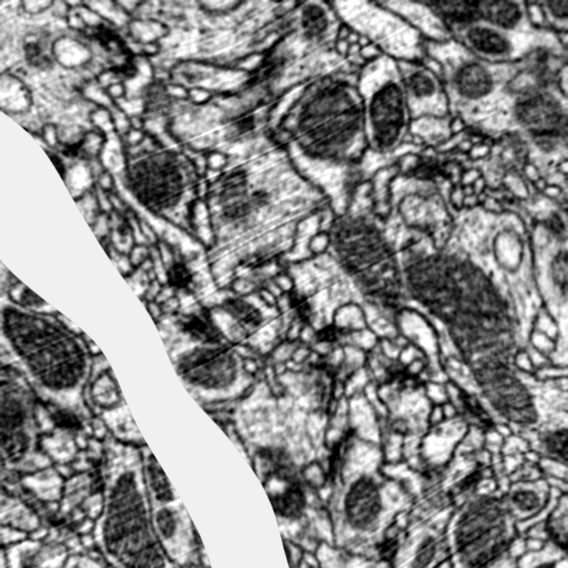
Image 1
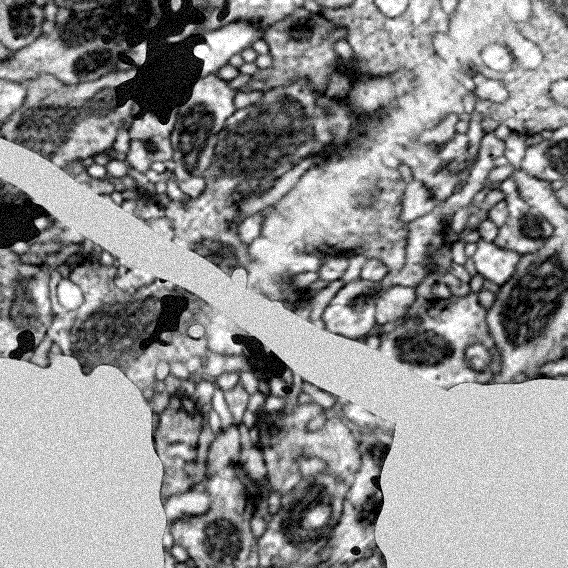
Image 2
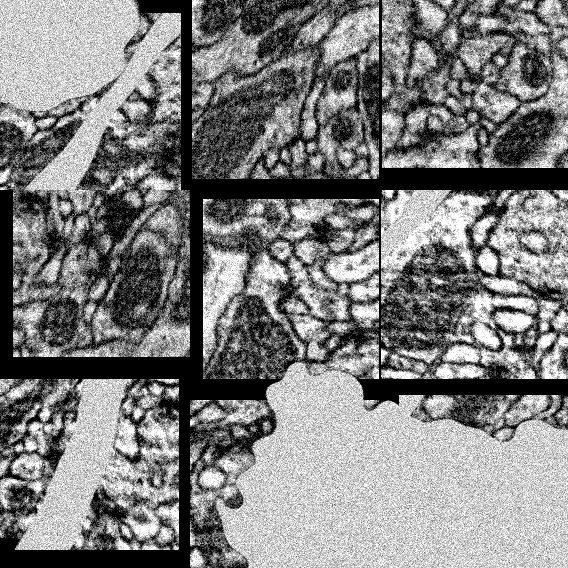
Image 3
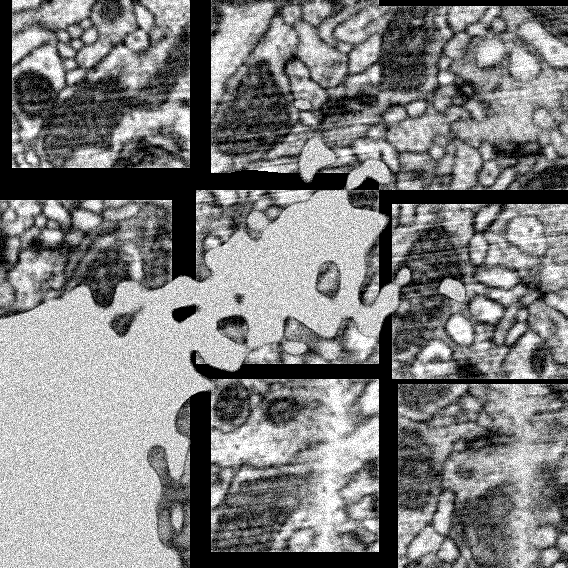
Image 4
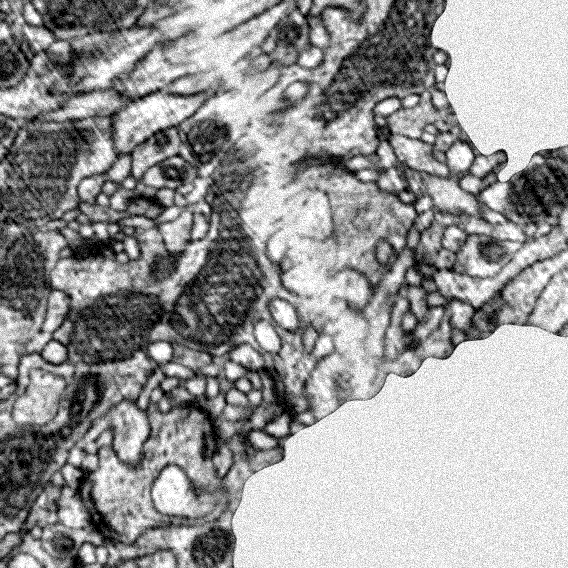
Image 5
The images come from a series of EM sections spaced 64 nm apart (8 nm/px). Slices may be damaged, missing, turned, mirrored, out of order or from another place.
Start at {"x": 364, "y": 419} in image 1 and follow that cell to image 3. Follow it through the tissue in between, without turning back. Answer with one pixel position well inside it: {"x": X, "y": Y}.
{"x": 82, "y": 229}

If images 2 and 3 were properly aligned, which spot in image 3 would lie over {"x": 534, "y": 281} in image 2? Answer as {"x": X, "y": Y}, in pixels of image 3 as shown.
{"x": 530, "y": 121}

